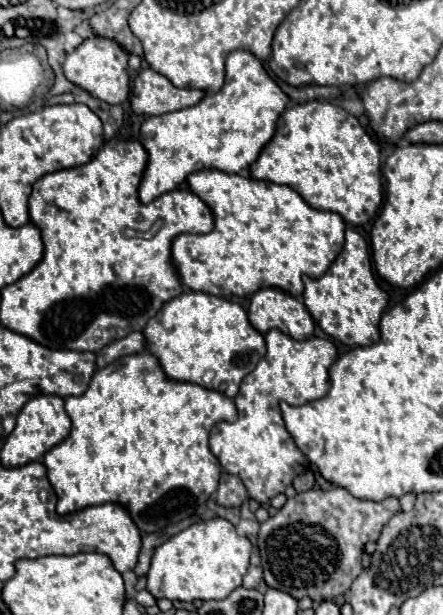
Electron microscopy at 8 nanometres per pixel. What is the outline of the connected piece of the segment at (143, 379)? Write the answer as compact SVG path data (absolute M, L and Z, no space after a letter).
M149 351L127 355L109 367L95 371L89 389L79 397L67 397L65 409L71 419L71 433L65 441L49 449L43 457L47 479L57 495L57 513L67 515L85 507L117 503L131 513L141 533L157 533L195 513L199 505L217 489L221 467L209 451L209 431L219 421L235 421L235 403L195 383L171 381L165 377L159 361Z

